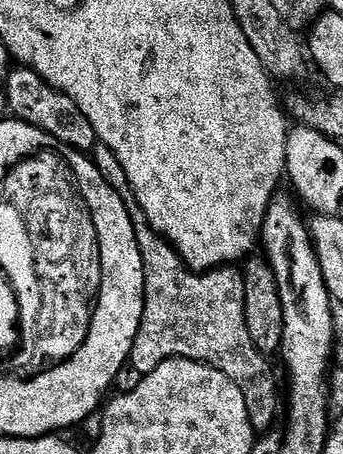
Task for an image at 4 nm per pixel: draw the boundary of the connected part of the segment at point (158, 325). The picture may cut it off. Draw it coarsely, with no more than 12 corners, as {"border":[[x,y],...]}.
{"border":[[136,231],[144,311],[131,369],[226,368],[269,429],[272,366],[246,324],[244,276],[197,272]]}

